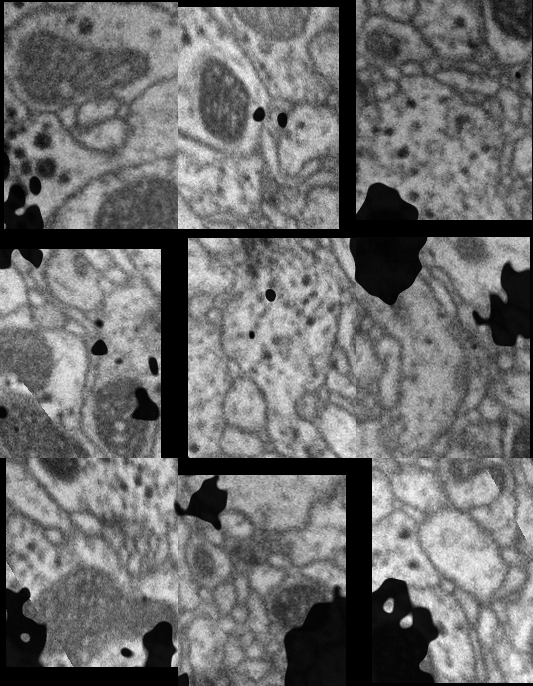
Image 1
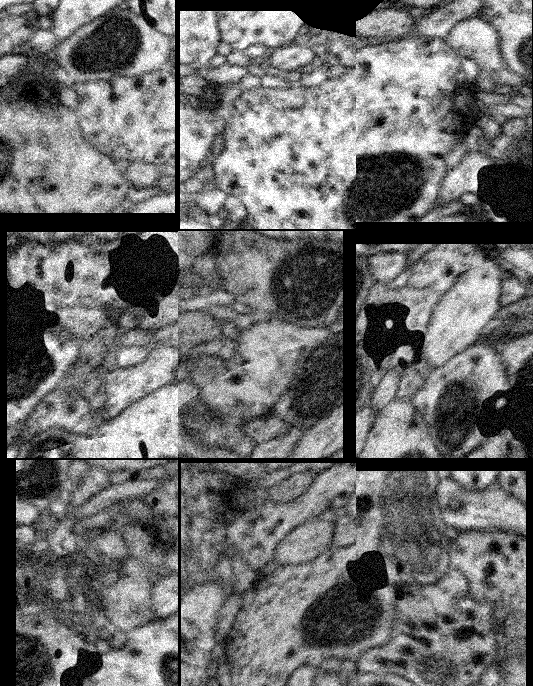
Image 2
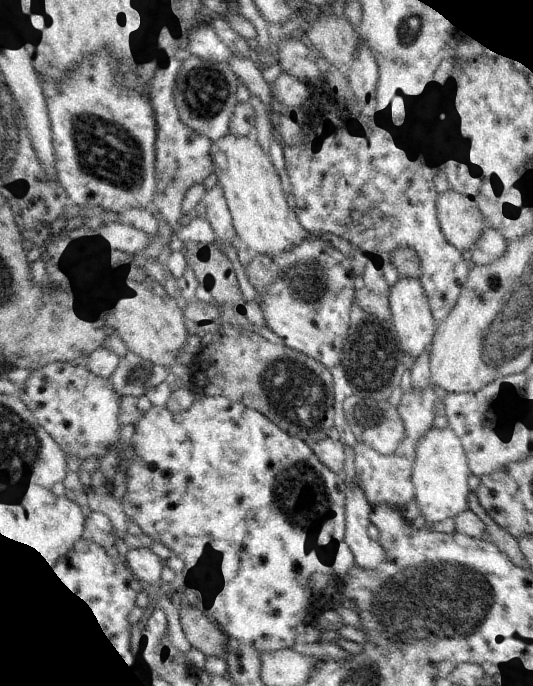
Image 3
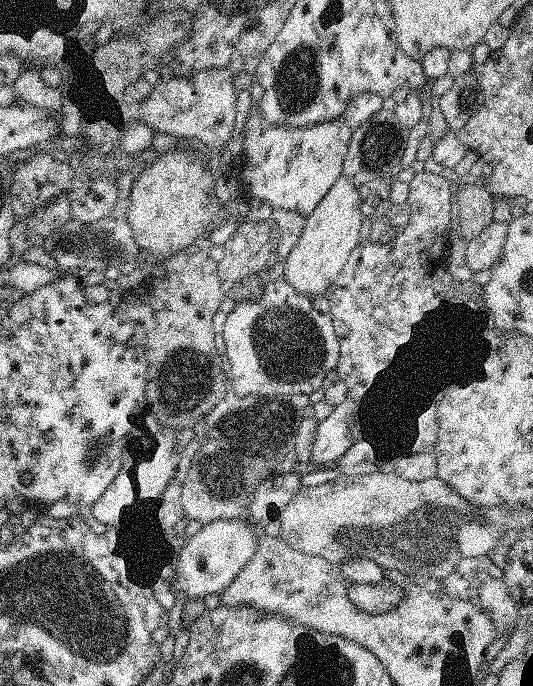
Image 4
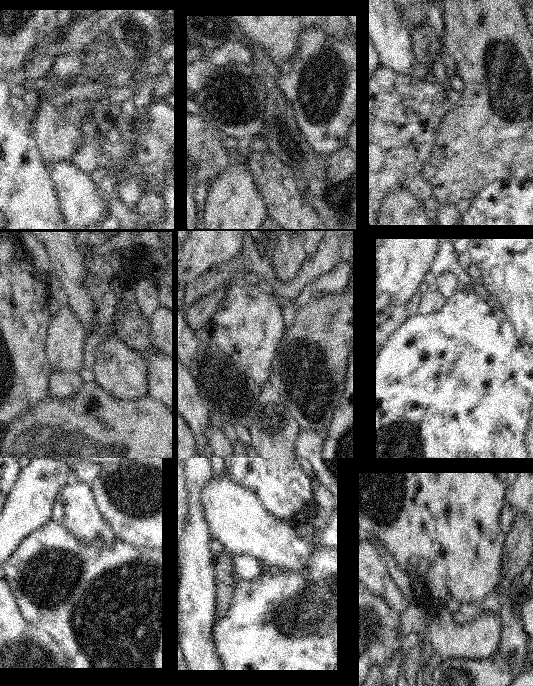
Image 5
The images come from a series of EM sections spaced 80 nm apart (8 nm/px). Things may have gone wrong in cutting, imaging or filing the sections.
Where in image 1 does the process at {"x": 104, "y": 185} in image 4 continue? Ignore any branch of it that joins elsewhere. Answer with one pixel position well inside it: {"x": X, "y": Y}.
{"x": 398, "y": 2}

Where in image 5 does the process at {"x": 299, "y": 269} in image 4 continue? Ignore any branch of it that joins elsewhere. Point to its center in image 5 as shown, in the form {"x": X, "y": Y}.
{"x": 234, "y": 209}

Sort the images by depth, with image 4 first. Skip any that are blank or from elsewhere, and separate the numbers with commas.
4, 1, 3, 2, 5

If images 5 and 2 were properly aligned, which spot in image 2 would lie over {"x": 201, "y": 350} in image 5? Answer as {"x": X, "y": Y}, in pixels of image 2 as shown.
{"x": 297, "y": 414}

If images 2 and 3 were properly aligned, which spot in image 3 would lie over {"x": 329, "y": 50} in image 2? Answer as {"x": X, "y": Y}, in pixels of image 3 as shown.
{"x": 172, "y": 597}

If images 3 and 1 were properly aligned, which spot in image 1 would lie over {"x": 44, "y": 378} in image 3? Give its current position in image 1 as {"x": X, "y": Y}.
{"x": 464, "y": 436}

